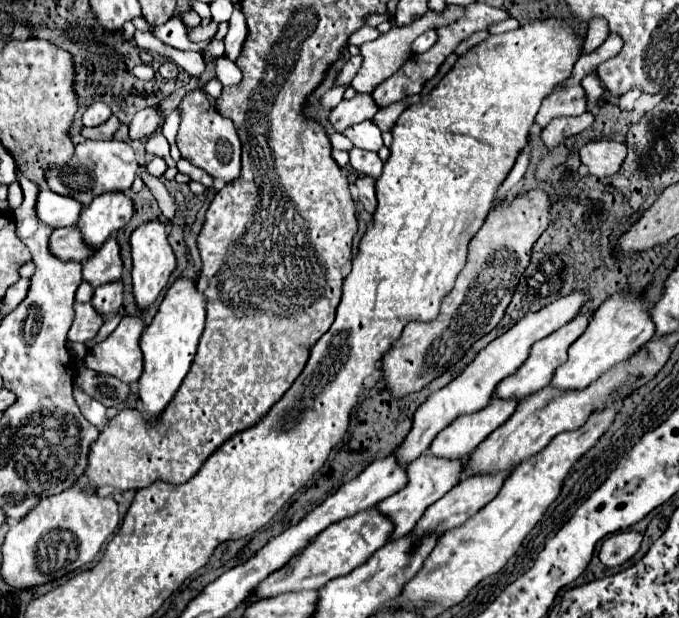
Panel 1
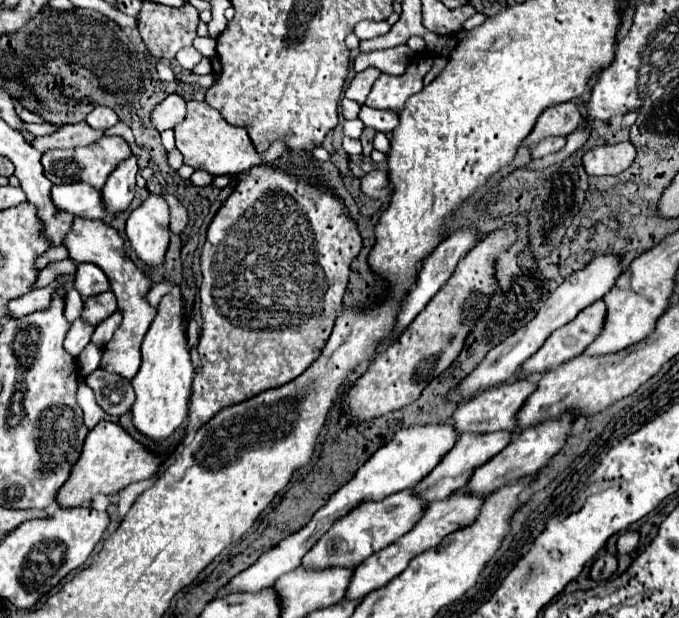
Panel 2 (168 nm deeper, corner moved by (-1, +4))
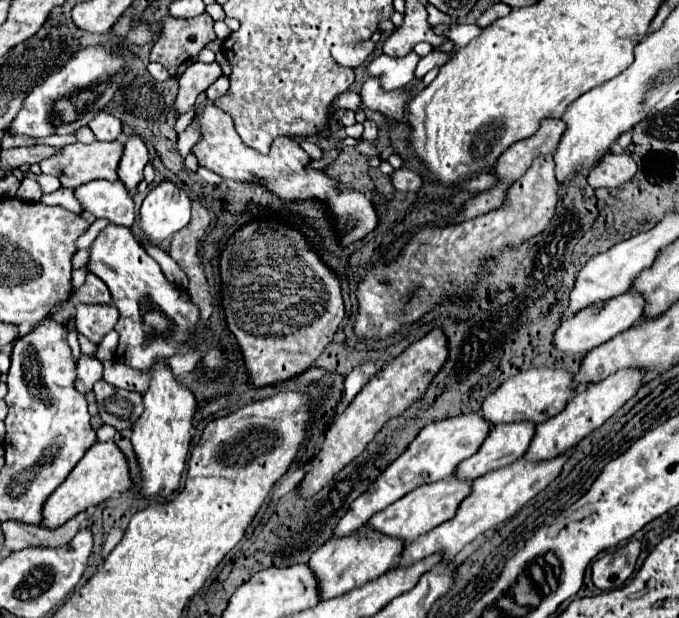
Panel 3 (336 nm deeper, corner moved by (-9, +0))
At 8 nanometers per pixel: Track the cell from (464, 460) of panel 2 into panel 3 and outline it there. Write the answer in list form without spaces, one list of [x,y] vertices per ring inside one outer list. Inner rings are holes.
[[[505,423],[493,427],[479,451],[457,465],[455,477],[461,481],[473,481],[489,471],[511,465],[527,451],[533,433],[533,423]]]

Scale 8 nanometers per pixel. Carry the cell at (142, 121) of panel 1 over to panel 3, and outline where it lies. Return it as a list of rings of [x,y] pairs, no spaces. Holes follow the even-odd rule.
[[[193,63],[179,79],[179,95],[175,101],[177,117],[185,115],[195,107],[195,101],[201,91],[205,91],[217,77],[221,77],[221,65],[213,63]]]

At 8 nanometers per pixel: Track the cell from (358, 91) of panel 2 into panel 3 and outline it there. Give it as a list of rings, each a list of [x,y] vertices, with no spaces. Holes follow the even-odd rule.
[[[345,91],[345,93],[341,93],[341,95],[339,95],[337,103],[333,103],[333,113],[335,113],[339,107],[359,111],[359,109],[361,109],[361,105],[363,105],[363,99],[361,99],[361,95],[359,95],[357,91]]]

